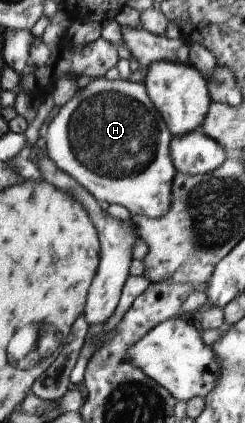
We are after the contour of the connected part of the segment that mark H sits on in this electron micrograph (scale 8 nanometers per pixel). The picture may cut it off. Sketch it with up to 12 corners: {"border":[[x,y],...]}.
{"border":[[92,78],[47,156],[98,201],[168,214],[172,135],[144,83]]}

